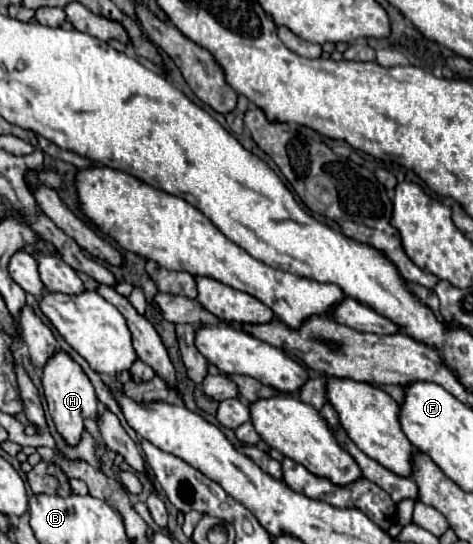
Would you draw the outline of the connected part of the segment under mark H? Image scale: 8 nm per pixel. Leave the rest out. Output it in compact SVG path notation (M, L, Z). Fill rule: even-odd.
M58 352L44 366L42 384L44 384L46 402L48 402L48 412L54 420L58 434L64 438L64 442L68 446L76 446L82 440L82 434L86 430L84 420L98 420L98 416L100 416L98 414L100 412L98 398L94 394L94 388L92 388L88 376L82 372L82 368L66 352Z

